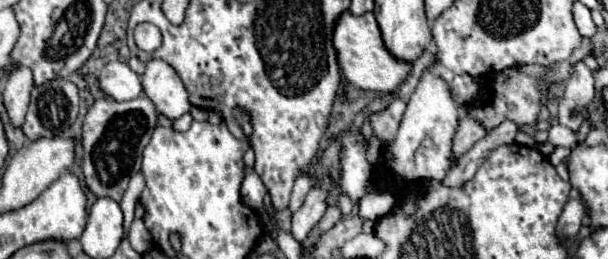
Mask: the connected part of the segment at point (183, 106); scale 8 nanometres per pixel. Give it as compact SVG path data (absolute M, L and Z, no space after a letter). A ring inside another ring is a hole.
M151 59L145 65L143 91L155 103L157 111L169 119L177 119L187 113L191 109L189 93L177 71L161 59Z

